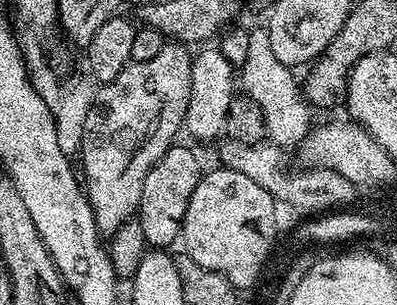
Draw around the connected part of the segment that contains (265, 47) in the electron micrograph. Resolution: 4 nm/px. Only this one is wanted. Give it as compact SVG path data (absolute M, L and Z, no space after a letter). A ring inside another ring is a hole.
M250 29L247 60L239 67L239 86L248 98L255 100L263 111L266 121L267 138L270 143L282 148L296 147L309 134L311 107L305 100L299 78L288 66L279 64L275 52L271 52L271 40L268 29Z

